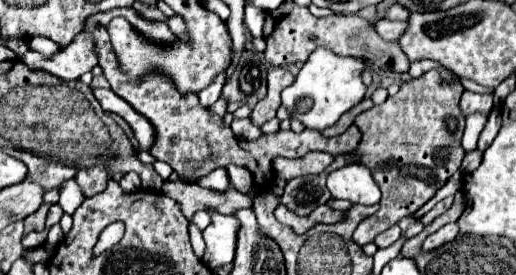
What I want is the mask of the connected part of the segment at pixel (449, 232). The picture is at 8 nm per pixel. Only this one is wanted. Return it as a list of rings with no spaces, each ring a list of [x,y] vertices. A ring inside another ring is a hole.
[[[456,222],[446,224],[446,226],[442,226],[438,232],[430,234],[430,236],[424,240],[422,248],[424,248],[424,250],[434,250],[434,248],[438,248],[438,246],[454,240],[456,236],[458,236],[458,224],[456,224]]]

